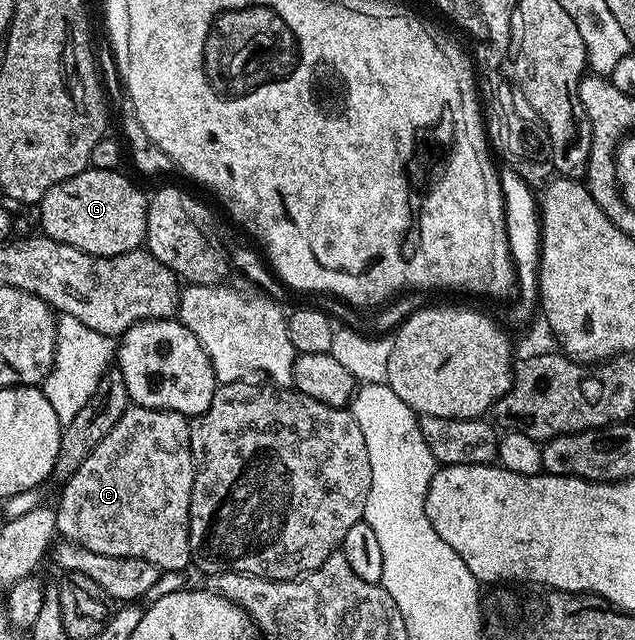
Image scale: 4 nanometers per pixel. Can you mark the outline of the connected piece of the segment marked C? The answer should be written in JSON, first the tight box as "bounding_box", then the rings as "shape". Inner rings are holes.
{"bounding_box":[55,405,195,572],"shape":[[[130,405],[115,421],[115,429],[87,453],[87,461],[77,466],[77,472],[64,480],[65,488],[61,491],[61,500],[55,503],[57,513],[57,535],[62,540],[78,543],[83,549],[89,549],[91,553],[103,553],[107,557],[139,557],[143,561],[151,561],[151,565],[161,568],[162,572],[184,572],[185,566],[190,566],[189,557],[189,506],[191,505],[191,492],[193,492],[193,473],[195,470],[195,456],[191,449],[191,437],[189,436],[190,420],[186,416],[174,411],[156,411],[150,407]]]}

